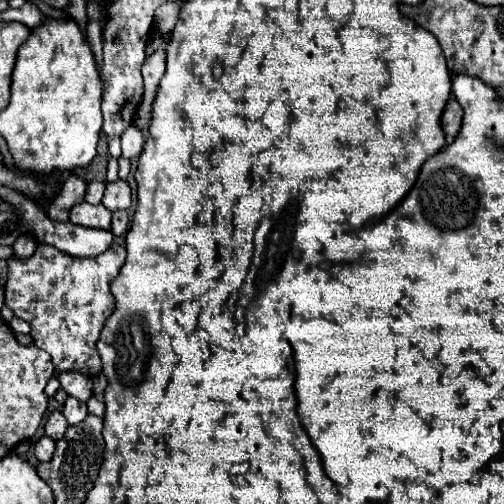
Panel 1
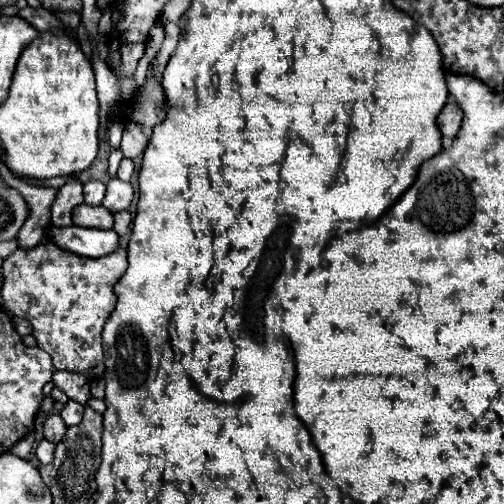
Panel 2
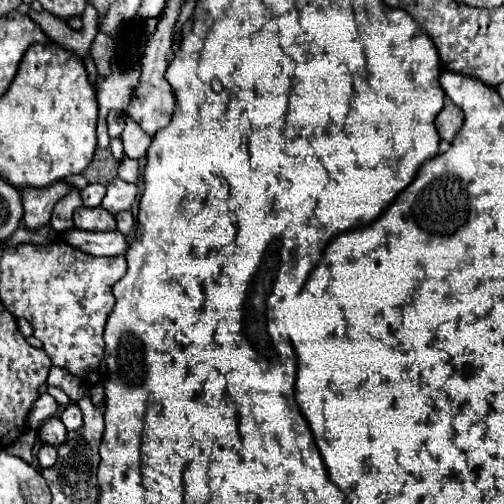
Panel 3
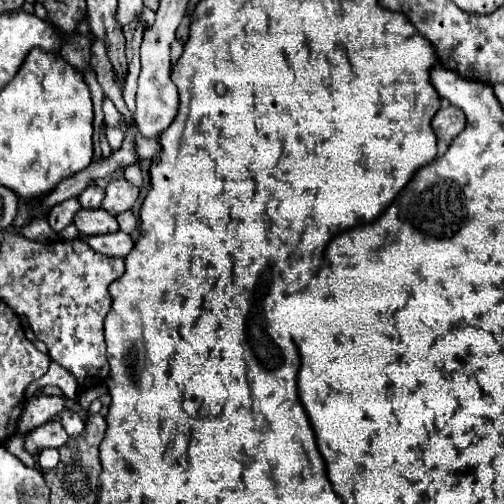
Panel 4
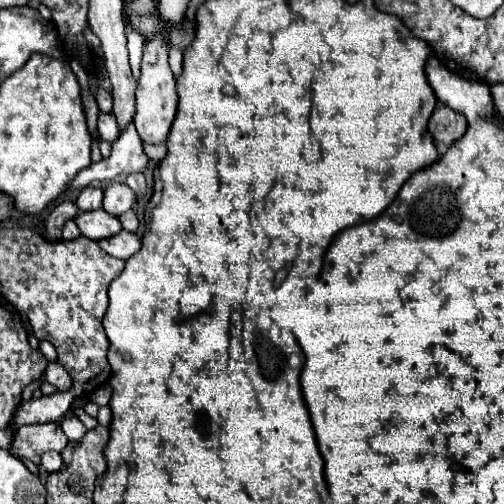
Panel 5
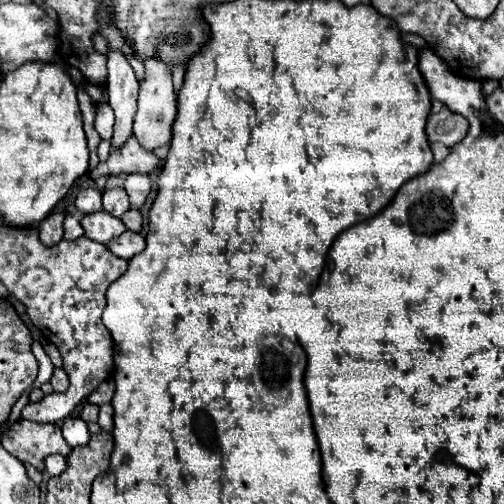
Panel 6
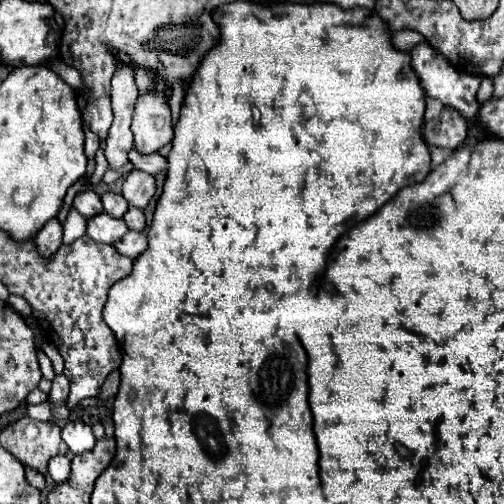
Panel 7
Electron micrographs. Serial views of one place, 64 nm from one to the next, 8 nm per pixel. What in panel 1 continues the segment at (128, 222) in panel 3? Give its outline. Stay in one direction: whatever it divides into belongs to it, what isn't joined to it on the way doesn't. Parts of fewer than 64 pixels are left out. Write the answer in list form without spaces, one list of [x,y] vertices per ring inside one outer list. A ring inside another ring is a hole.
[[[118,210],[118,212],[112,216],[112,234],[118,236],[118,238],[126,236],[126,232],[128,232],[128,222],[130,222],[128,212],[126,212],[126,210]]]

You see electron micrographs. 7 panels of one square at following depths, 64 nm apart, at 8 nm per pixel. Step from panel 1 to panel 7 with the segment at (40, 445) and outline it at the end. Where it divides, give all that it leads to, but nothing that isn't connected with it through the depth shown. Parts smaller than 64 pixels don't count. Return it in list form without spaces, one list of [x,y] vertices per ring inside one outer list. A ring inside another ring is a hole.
[[[54,456],[48,464],[48,474],[56,484],[64,484],[70,478],[70,456]]]

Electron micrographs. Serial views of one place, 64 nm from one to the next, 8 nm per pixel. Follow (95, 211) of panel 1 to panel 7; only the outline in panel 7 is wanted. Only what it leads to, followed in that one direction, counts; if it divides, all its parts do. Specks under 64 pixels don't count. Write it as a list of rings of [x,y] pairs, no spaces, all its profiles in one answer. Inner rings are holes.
[[[104,212],[100,216],[94,216],[92,220],[88,220],[88,236],[102,244],[114,244],[126,232],[128,232],[128,226],[124,220],[112,218]]]

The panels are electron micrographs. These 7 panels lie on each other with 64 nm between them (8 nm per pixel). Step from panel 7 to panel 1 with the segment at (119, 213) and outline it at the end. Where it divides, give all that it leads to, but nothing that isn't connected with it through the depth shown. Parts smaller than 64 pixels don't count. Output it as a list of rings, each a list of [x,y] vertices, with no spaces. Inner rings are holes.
[[[124,180],[108,182],[104,198],[102,198],[102,204],[112,212],[128,210],[130,204],[132,204],[132,190],[130,190],[128,182],[124,182]]]

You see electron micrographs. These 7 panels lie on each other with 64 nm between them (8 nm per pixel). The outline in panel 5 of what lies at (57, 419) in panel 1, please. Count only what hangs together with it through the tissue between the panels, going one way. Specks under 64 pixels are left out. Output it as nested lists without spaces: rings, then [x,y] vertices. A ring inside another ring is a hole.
[[[28,424],[20,426],[10,442],[10,454],[16,458],[28,458],[34,464],[40,464],[40,456],[44,452],[62,452],[68,440],[60,428],[60,424]]]

